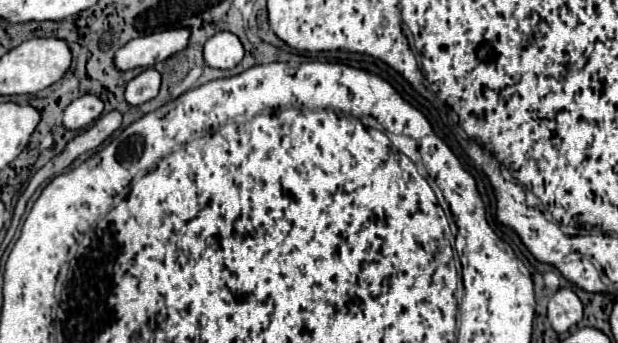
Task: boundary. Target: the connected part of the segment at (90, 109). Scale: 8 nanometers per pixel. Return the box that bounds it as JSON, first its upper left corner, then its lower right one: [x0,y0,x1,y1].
[62,94,104,130]

